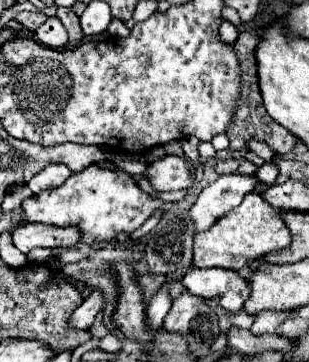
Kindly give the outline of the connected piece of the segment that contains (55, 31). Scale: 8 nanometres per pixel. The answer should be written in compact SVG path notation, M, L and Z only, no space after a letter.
M49 18L35 30L35 38L49 48L63 48L67 44L67 30L59 18Z

